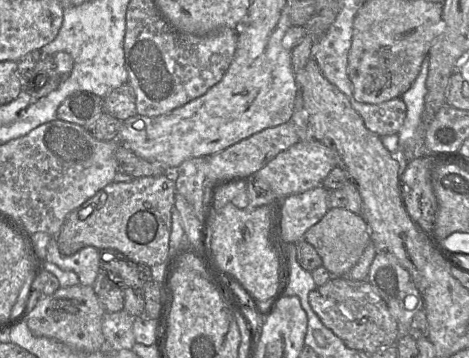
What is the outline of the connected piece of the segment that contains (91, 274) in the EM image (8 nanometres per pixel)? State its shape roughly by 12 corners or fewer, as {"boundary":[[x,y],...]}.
{"boundary":[[55,237],[45,260],[75,272],[79,283],[93,286],[100,271],[99,249],[86,246],[60,254]]}

